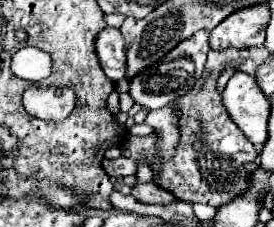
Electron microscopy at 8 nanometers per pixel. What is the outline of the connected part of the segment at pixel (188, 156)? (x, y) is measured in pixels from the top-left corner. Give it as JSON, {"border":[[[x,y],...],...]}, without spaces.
{"border":[[[223,49],[223,51],[209,51],[203,77],[193,91],[187,91],[185,97],[177,99],[175,113],[179,117],[181,139],[173,159],[159,159],[155,153],[157,135],[151,133],[147,137],[127,135],[121,143],[121,153],[133,161],[147,161],[153,167],[153,181],[161,189],[173,193],[179,201],[187,203],[211,203],[213,207],[221,207],[221,203],[229,203],[229,199],[237,199],[241,191],[249,185],[249,173],[245,171],[245,163],[257,159],[257,149],[249,139],[245,139],[243,131],[229,119],[229,113],[223,109],[221,93],[217,91],[217,79],[225,65],[239,57],[237,49]]]}

